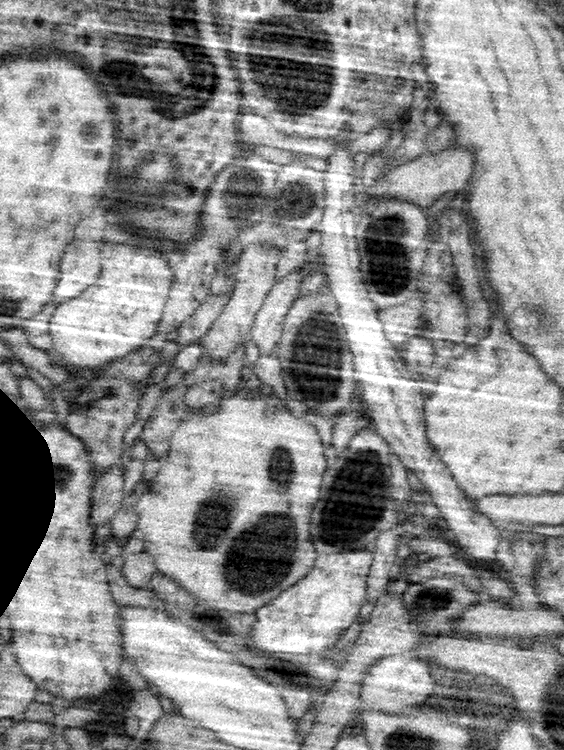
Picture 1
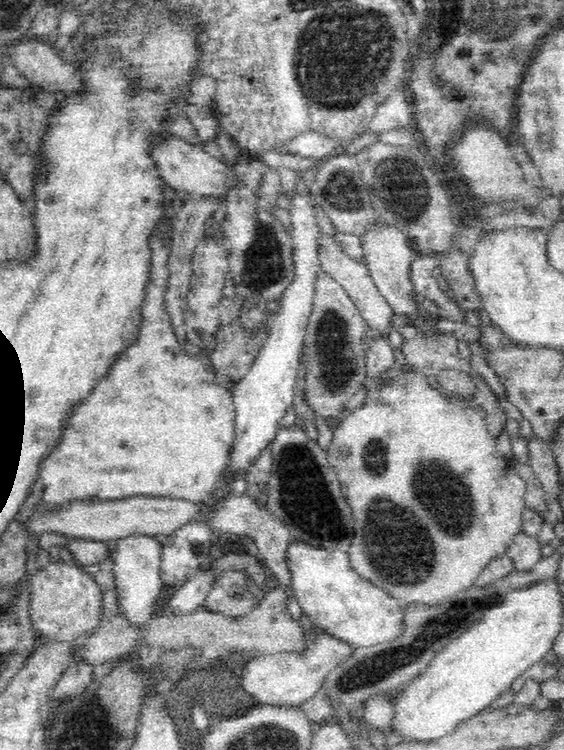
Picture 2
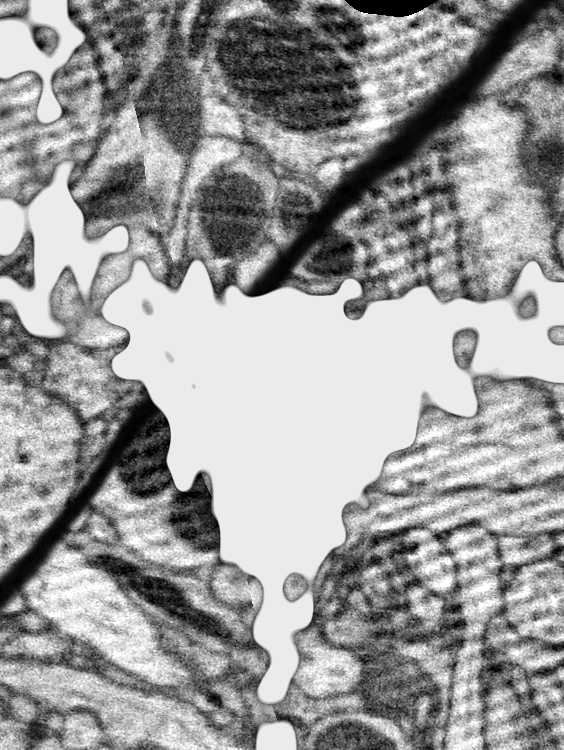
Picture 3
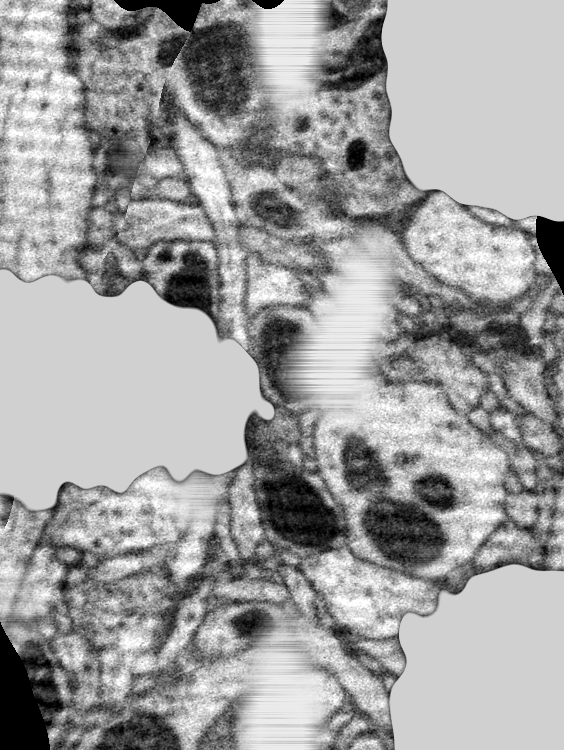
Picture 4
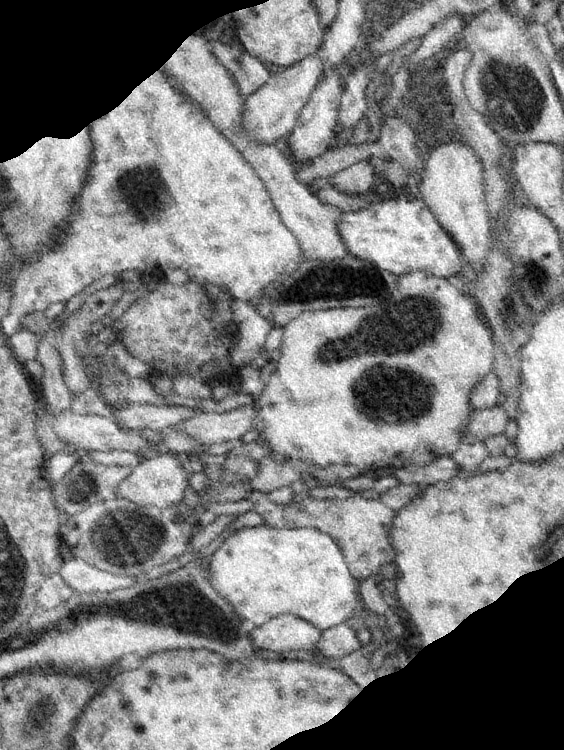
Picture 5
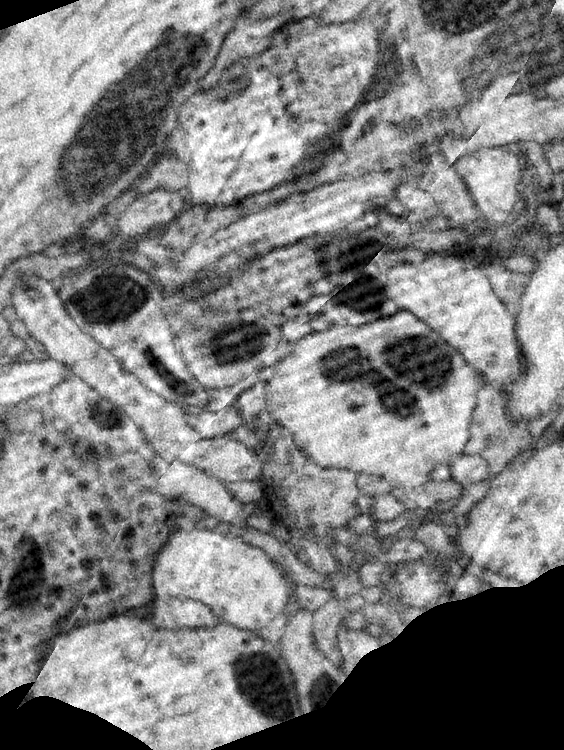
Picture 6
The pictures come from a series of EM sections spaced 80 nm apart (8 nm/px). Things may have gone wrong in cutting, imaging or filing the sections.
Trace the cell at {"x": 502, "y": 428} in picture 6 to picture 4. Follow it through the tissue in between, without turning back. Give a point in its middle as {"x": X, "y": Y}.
{"x": 509, "y": 543}

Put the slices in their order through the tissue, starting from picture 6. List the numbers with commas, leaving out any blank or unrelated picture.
6, 4, 1, 2, 3, 5

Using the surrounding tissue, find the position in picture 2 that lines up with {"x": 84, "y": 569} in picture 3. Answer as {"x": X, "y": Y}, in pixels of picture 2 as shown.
{"x": 510, "y": 609}

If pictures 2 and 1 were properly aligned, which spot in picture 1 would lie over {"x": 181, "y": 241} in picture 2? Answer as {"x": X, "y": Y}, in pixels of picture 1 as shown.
{"x": 463, "y": 236}

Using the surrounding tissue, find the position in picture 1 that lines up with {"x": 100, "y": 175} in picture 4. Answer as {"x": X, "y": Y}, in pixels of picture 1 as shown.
{"x": 417, "y": 96}

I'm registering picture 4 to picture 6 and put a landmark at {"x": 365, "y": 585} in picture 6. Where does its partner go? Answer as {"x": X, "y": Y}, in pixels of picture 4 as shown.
{"x": 559, "y": 361}

